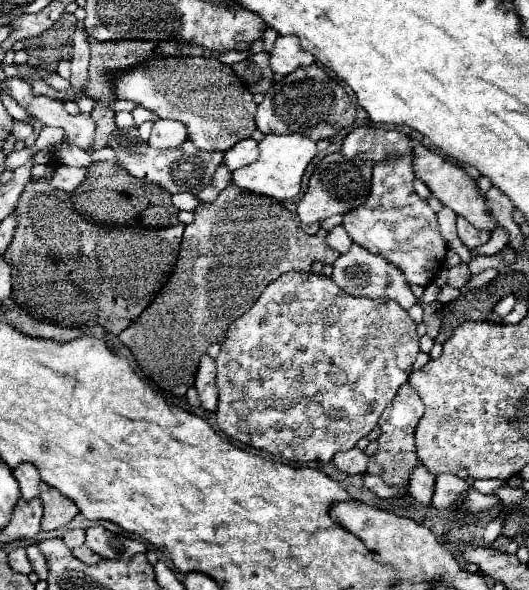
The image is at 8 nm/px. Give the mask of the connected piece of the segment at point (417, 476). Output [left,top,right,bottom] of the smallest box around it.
[408,461,434,505]

